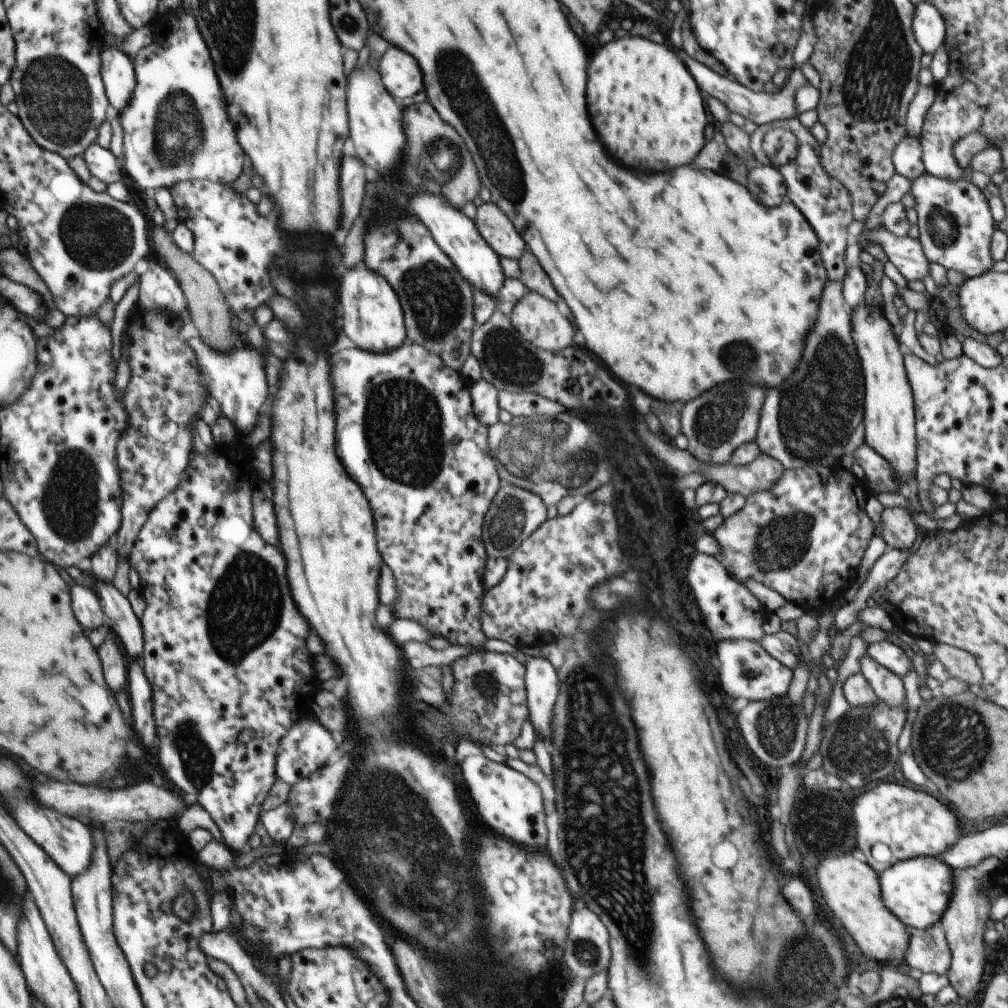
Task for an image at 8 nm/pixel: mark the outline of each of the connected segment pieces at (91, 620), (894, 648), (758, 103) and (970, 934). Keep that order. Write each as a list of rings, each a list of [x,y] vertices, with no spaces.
[[[76,583],[70,590],[73,598],[74,612],[78,612],[78,620],[82,623],[82,628],[86,628],[87,631],[92,631],[103,626],[104,614],[102,614],[103,606],[100,606],[96,594]]]
[[[888,639],[873,642],[866,650],[866,655],[870,656],[874,662],[900,677],[905,676],[912,669],[912,660],[908,658],[904,650]]]
[[[673,47],[673,49],[676,56],[688,66],[688,72],[692,74],[704,96],[709,95],[718,98],[722,104],[726,105],[726,108],[728,108],[730,112],[737,112],[740,116],[744,116],[746,120],[752,120],[752,122],[755,122],[760,126],[776,122],[776,120],[788,120],[789,118],[797,118],[800,116],[800,114],[796,112],[796,90],[802,88],[802,86],[811,85],[808,81],[809,79],[804,76],[800,68],[794,67],[780,92],[776,92],[776,94],[765,91],[754,92],[739,82],[736,82],[733,78],[722,76],[715,70],[708,68],[705,64],[694,60],[694,58],[690,58],[684,50],[676,47]]]
[[[988,857],[978,866],[968,867],[966,870],[954,869],[954,892],[939,922],[946,932],[946,940],[952,954],[952,964],[947,972],[948,980],[959,996],[967,1001],[979,993],[978,988],[986,965],[984,932],[991,925],[989,919],[991,902],[982,892],[982,886],[1001,864],[1002,861],[999,858]]]

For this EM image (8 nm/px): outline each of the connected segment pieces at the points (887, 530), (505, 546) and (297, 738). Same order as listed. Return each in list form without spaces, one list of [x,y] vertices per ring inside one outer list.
[[[901,506],[884,508],[881,515],[880,535],[888,548],[907,550],[919,542],[918,533],[910,512]]]
[[[508,482],[501,483],[498,494],[492,500],[490,510],[486,512],[482,527],[482,540],[488,557],[507,559],[510,553],[522,544],[523,540],[526,540],[532,532],[538,530],[546,522],[546,509],[547,506],[540,496],[523,488],[512,486]]]
[[[307,713],[286,732],[286,736],[278,744],[276,778],[291,785],[308,778],[312,772],[327,764],[328,758],[335,751],[334,748],[336,748],[336,742],[332,740],[332,734],[316,718],[310,718]]]

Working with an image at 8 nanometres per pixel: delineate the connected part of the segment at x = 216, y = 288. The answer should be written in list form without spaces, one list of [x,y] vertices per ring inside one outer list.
[[[166,225],[154,226],[154,246],[159,256],[166,260],[166,266],[174,272],[174,276],[181,281],[182,288],[185,289],[186,300],[188,301],[190,318],[194,324],[194,333],[197,333],[206,344],[216,348],[218,352],[226,352],[234,345],[234,332],[230,326],[232,314],[230,306],[224,300],[224,292],[218,284],[217,279],[209,269],[204,268],[201,263],[188,252],[182,252],[178,248],[177,242],[172,242],[170,234],[166,234]]]

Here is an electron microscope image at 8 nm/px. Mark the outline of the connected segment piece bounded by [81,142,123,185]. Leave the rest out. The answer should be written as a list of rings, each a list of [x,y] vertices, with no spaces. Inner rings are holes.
[[[96,142],[88,146],[81,155],[92,177],[98,178],[107,185],[121,180],[123,171],[116,164],[116,156],[109,148],[106,149]]]

